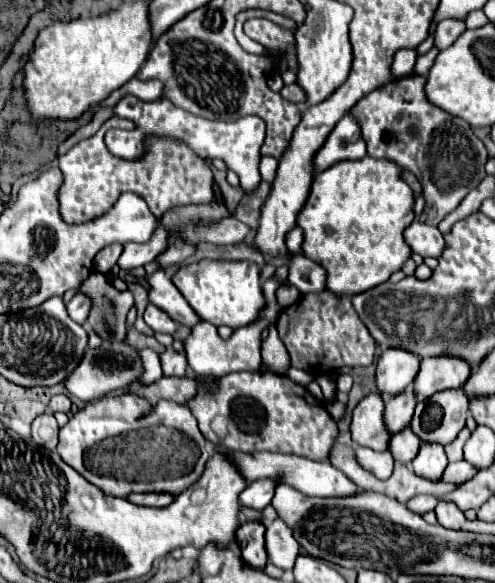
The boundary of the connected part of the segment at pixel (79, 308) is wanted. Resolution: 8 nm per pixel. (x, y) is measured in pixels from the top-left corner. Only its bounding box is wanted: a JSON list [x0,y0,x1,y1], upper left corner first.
[67,293,91,323]

